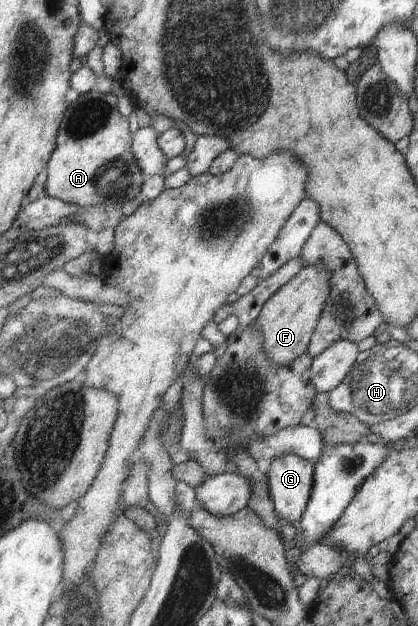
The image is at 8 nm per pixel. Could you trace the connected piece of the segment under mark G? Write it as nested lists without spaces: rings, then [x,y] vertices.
[[[291,453],[281,455],[281,457],[271,459],[266,476],[269,482],[269,499],[273,503],[273,509],[278,517],[290,521],[295,527],[309,499],[309,491],[313,482],[312,464]]]

